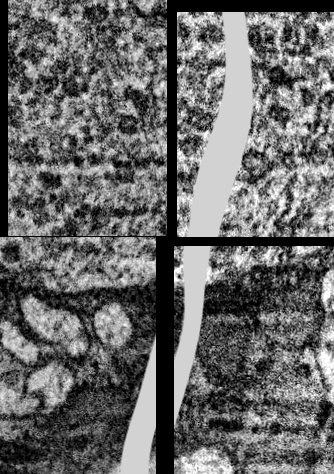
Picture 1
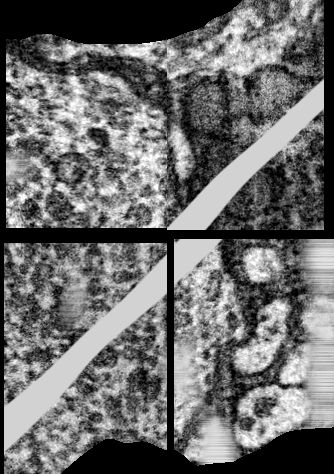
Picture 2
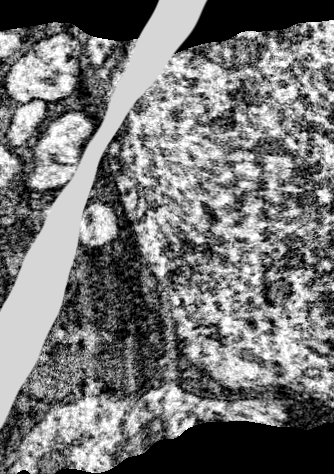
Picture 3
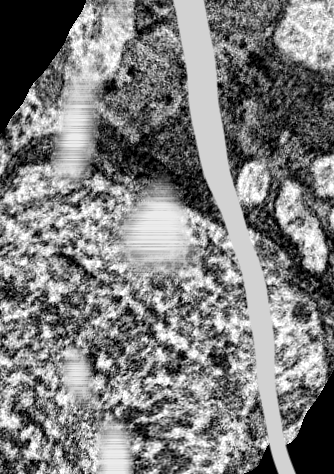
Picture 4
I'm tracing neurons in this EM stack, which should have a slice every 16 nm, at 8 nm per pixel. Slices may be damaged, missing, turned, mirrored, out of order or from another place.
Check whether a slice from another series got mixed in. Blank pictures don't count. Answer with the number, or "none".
none

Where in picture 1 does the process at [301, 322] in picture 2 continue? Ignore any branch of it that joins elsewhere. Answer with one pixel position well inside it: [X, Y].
[54, 382]

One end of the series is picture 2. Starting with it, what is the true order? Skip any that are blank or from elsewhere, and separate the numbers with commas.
2, 3, 4, 1

